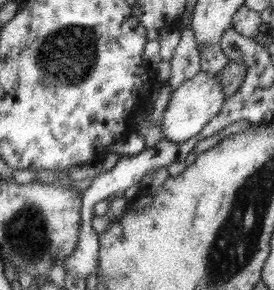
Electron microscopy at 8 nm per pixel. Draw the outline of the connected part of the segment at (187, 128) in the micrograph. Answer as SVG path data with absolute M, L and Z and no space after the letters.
M201 70L192 78L182 82L176 90L173 90L173 94L165 108L164 118L162 118L161 131L163 138L178 144L195 137L218 116L225 100L219 74L208 74Z

